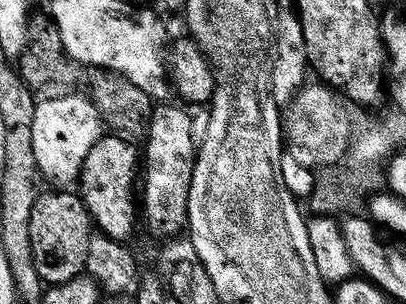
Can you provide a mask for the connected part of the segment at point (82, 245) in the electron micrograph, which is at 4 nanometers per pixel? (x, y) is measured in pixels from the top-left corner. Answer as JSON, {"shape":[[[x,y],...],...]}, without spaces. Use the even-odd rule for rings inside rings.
{"shape":[[[67,188],[51,189],[55,190],[49,191],[48,194],[37,194],[32,215],[29,217],[29,244],[32,245],[33,264],[40,279],[47,284],[78,278],[84,273],[86,258],[81,258],[81,254],[86,254],[92,234],[85,234],[83,230],[85,226],[93,226],[91,214],[78,193],[71,191],[70,194]],[[57,244],[63,246],[59,252],[61,266],[57,266]]]}

